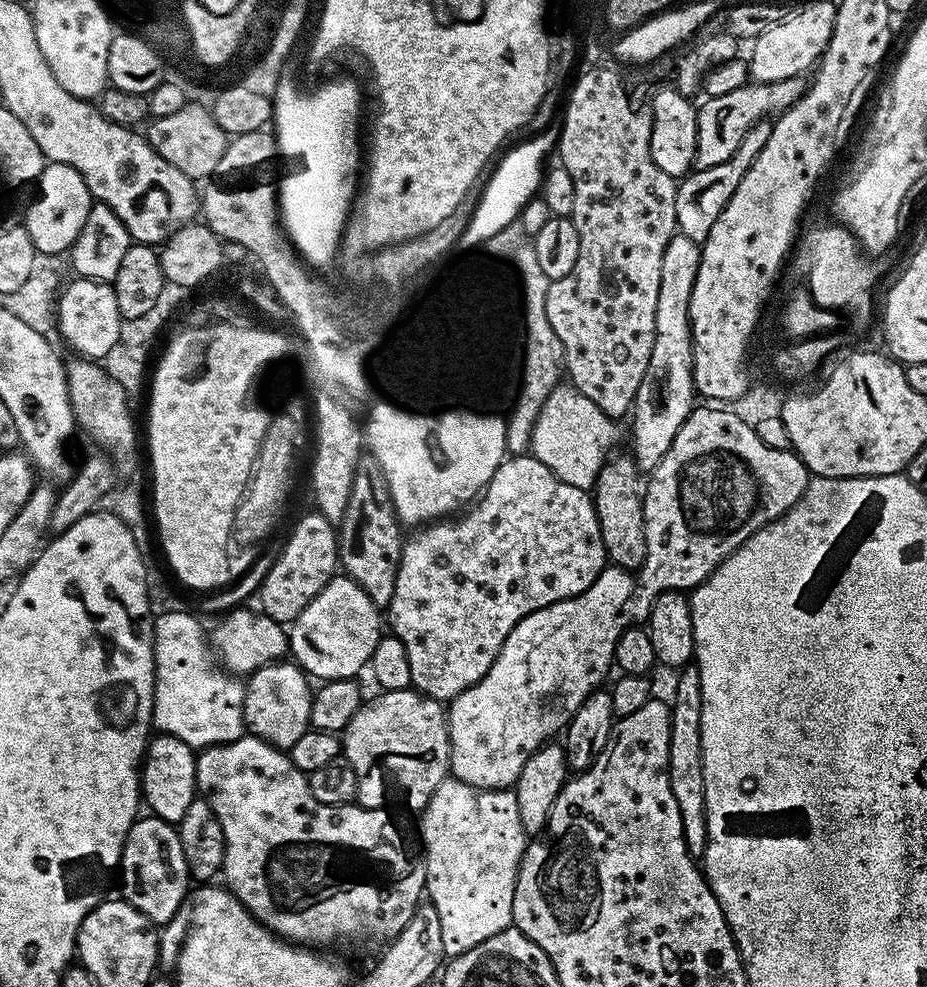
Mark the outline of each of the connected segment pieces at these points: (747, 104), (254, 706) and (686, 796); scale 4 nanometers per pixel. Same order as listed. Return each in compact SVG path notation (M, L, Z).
M795 76L782 78L782 82L773 84L747 82L728 94L722 94L721 97L707 97L704 100L705 104L701 103L696 113L698 138L696 139L695 167L709 168L726 162L726 158L730 158L730 154L738 150L742 138L755 124L775 118L787 108L793 108L804 97L805 87L805 77Z
M295 662L267 664L247 677L244 689L244 726L251 735L275 748L287 750L310 731L313 685L303 668Z
M694 666L685 667L677 676L680 677L670 699L670 791L674 794L674 802L678 802L678 814L682 814L682 834L686 838L686 846L693 857L700 858L708 845L706 774L702 754L702 678Z

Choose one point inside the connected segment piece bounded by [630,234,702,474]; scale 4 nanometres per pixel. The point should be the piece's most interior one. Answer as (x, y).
(667, 396)

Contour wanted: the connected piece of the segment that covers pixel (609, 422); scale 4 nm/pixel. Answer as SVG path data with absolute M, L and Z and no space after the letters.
M561 383L550 398L546 398L546 406L542 406L538 422L534 422L531 455L550 466L562 482L570 482L570 486L585 490L595 489L596 480L610 459L611 448L620 440L620 428L616 424L619 423L598 410L586 394L572 387L571 383Z

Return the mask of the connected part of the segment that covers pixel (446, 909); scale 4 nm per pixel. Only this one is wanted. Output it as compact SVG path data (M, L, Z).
M446 778L434 790L430 802L419 813L418 820L418 839L422 845L424 861L426 862L426 889L427 899L438 910L438 919L442 926L442 950L445 957L461 956L466 954L466 950L474 950L478 942L486 942L486 938L494 938L494 934L502 934L502 930L513 927L512 911L514 910L514 890L516 889L516 875L520 869L520 860L524 856L526 847L526 833L522 826L522 818L518 815L518 798L515 791L507 788L475 788L466 782L455 778Z

